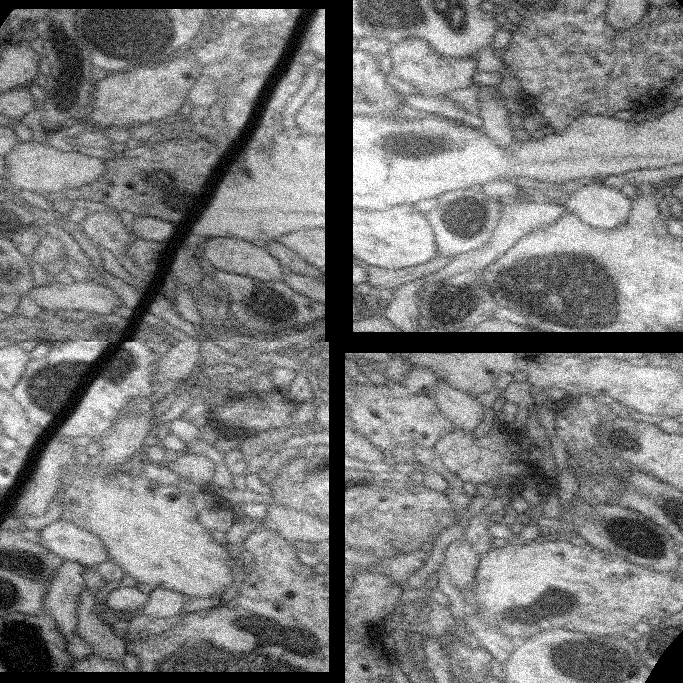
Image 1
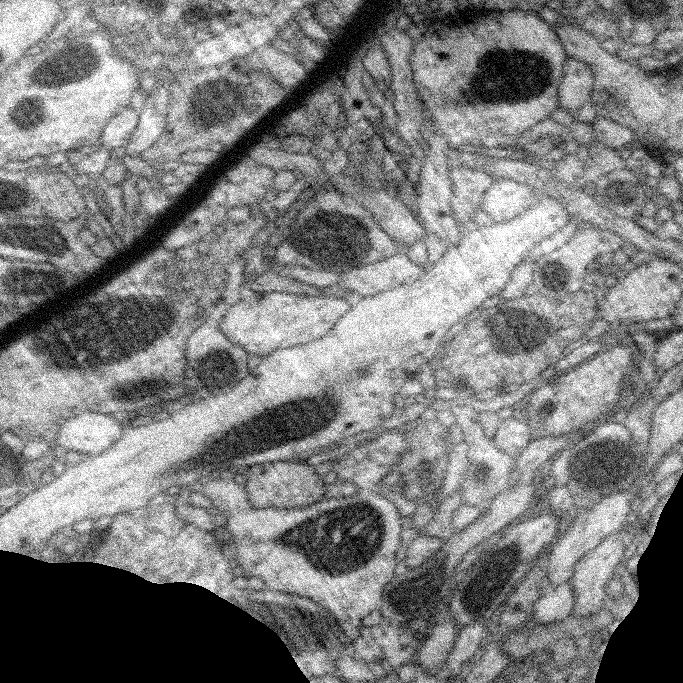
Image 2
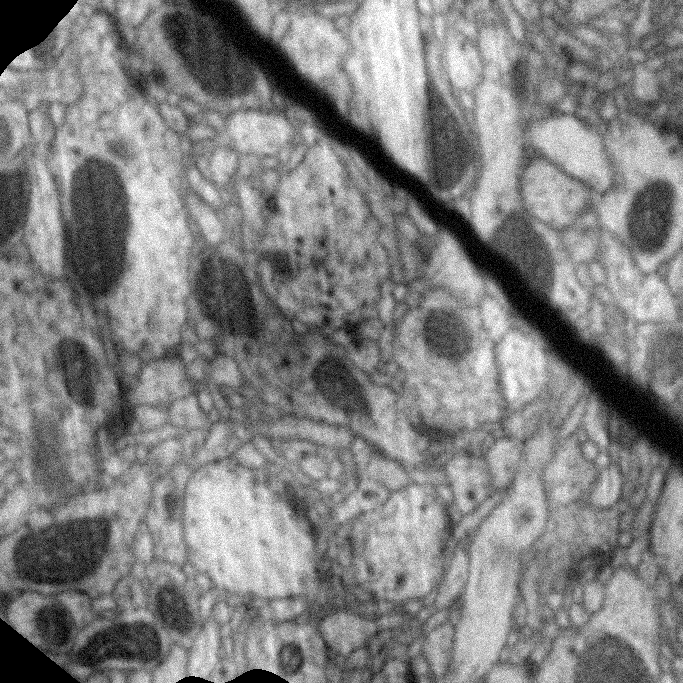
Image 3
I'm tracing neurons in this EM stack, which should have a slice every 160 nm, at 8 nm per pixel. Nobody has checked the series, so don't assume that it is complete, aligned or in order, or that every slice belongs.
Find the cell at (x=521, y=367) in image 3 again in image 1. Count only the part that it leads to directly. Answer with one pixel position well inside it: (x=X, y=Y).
(x=229, y=255)

